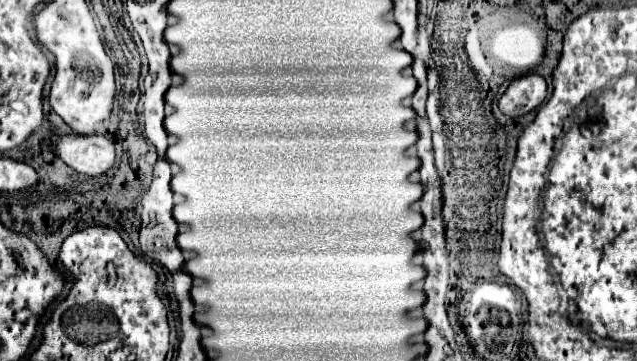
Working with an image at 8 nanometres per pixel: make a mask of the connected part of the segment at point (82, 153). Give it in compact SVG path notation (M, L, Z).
M63 135L59 157L81 175L101 177L115 165L115 143L103 135Z

